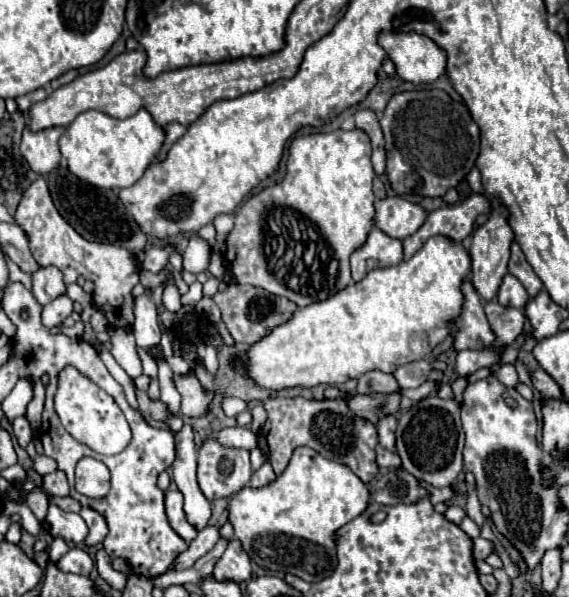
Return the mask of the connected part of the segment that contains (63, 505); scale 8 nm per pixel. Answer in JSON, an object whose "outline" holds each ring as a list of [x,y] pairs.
{"outline":[[[65,496],[65,498],[53,498],[53,504],[57,504],[61,510],[65,512],[79,512],[81,510],[81,504],[77,500],[73,500],[71,496]]]}

